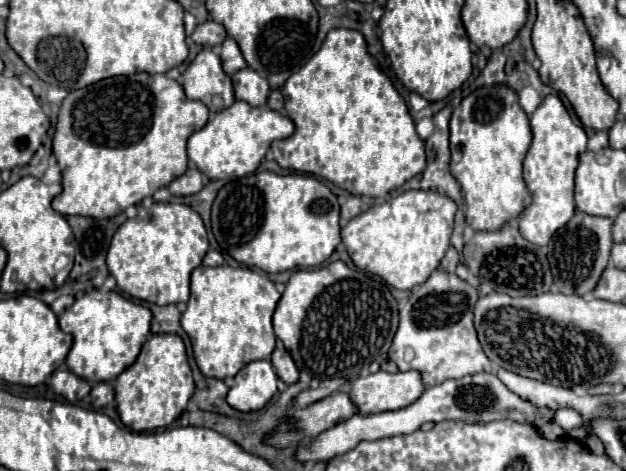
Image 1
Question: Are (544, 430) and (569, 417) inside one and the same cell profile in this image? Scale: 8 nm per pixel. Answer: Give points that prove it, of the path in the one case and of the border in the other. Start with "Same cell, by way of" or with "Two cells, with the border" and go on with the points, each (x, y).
Two cells, with the border (548, 419), (551, 422), (554, 422), (555, 424), (561, 426), (561, 428), (563, 428), (563, 430), (567, 434)

